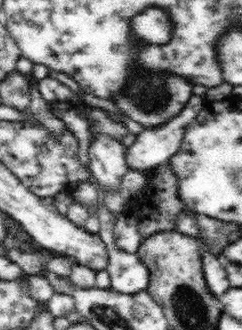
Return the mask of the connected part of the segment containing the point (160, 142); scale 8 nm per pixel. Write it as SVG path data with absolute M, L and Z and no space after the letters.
M193 95L182 110L170 120L142 130L134 143L124 150L128 170L136 169L149 173L159 165L165 164L180 148L186 128L194 122L205 104L203 96Z

